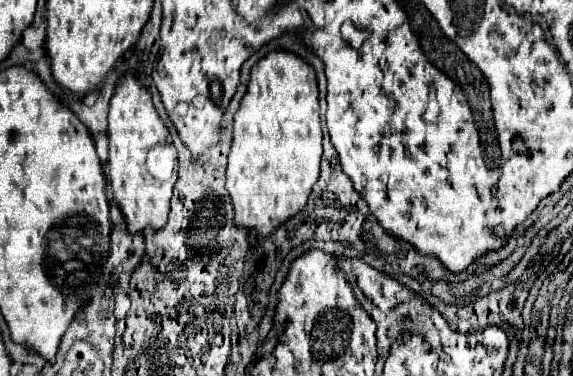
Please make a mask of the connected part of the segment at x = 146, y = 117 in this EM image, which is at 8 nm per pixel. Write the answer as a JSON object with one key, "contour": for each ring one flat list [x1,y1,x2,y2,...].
{"contour":[[127,72,115,86,109,102,109,180,113,198,117,200,125,220,129,222,129,232,141,232,145,226,163,228,169,214,171,192,177,182,175,172,151,172,147,166,149,150,155,146,169,144,169,130,159,118,151,94,141,86,133,72]]}

